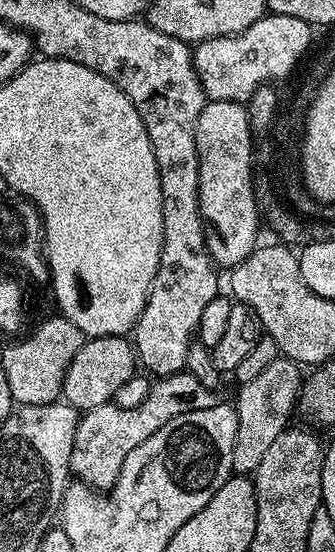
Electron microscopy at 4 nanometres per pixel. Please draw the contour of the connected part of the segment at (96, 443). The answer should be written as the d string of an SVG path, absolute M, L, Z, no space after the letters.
M185 370L155 379L153 383L146 397L135 408L125 408L119 402L111 402L87 408L81 413L72 443L70 471L86 487L95 490L113 488L120 478L124 458L128 458L128 454L132 454L140 442L148 442L148 438L152 438L152 434L156 434L164 422L172 422L176 414L184 414L188 410L208 410L208 406L216 406L220 402L215 389L204 386L200 378Z

